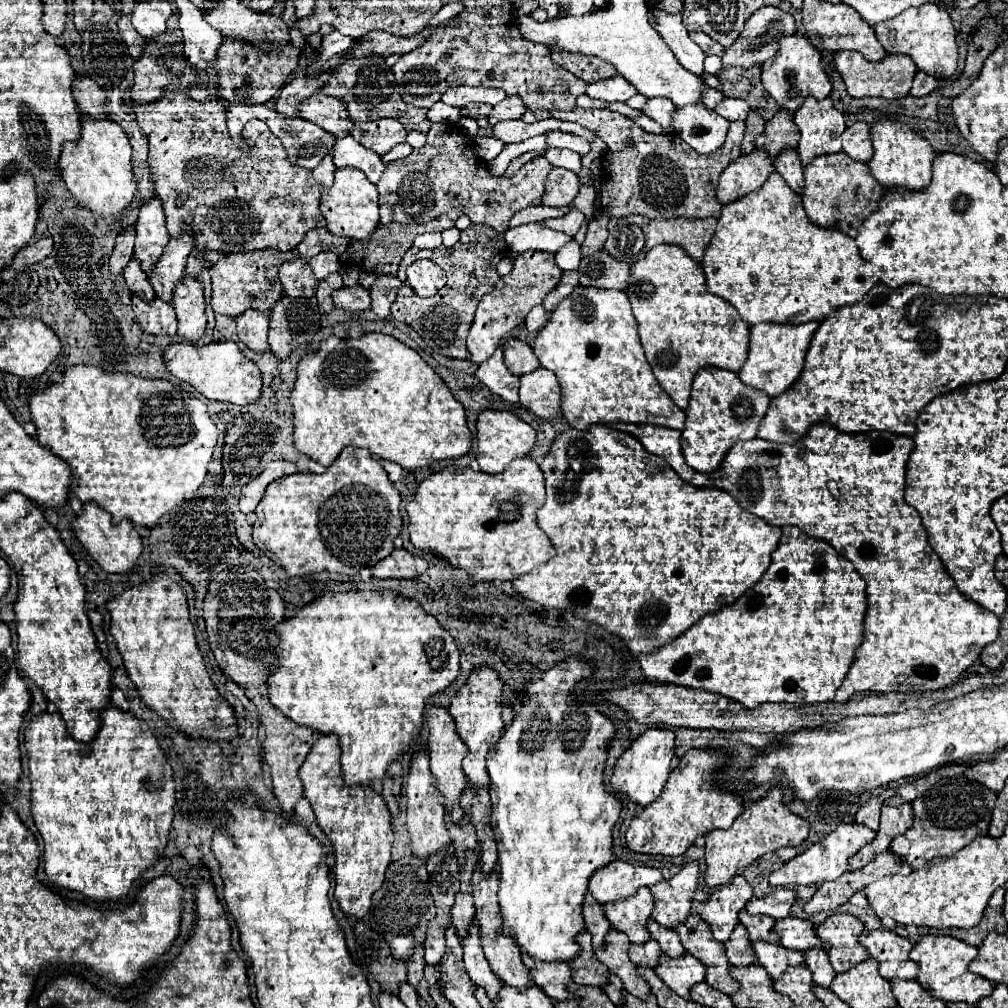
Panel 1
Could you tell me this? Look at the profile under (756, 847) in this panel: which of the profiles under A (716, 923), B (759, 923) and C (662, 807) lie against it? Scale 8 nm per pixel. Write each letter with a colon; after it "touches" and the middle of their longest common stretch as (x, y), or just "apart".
A: touches (727, 882)
B: apart
C: touches (731, 823)

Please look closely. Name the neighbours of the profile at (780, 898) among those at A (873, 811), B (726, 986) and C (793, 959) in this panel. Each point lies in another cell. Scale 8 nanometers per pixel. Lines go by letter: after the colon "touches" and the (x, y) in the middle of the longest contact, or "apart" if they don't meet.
A: apart
B: apart
C: apart

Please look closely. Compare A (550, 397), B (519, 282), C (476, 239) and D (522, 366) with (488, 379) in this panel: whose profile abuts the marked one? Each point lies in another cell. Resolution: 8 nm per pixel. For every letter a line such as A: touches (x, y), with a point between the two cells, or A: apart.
A: touches (518, 390)
B: touches (490, 356)
C: touches (483, 383)
D: touches (505, 364)

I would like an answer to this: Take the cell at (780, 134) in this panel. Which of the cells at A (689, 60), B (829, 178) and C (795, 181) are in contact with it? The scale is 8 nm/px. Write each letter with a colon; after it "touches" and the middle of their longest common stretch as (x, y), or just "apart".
A: apart
B: apart
C: touches (783, 151)

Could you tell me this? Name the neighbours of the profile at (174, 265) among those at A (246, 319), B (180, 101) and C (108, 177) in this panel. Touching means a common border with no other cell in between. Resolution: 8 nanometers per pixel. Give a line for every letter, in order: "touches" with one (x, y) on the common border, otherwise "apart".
A: apart
B: touches (189, 234)
C: apart

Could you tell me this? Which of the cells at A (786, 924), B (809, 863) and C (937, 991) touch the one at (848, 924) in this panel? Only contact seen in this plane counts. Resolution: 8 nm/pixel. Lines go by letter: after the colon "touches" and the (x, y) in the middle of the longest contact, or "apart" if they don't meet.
A: touches (821, 939)
B: apart
C: apart

